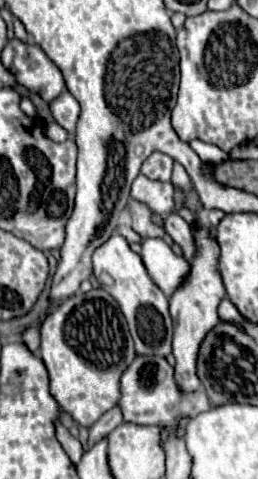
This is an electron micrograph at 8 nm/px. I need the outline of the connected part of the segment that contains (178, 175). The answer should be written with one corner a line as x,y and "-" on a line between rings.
178,162
174,164
174,170
172,170
172,184
174,184
176,188
180,188
182,192
186,192
188,188
192,188
192,180
188,178
184,166
180,166

